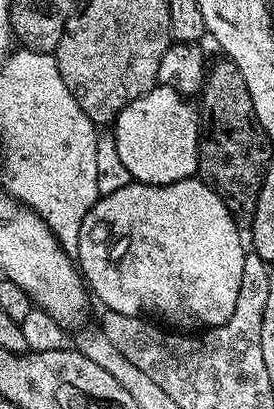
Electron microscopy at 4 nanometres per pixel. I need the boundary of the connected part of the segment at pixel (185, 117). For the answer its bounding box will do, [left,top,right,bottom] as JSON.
[112,85,201,186]

